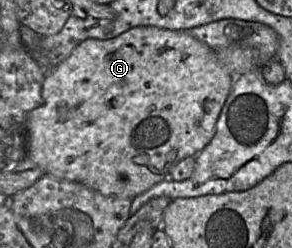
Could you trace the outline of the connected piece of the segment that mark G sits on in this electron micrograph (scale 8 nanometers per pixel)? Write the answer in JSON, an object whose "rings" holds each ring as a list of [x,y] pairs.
{"rings":[[[153,26],[133,27],[108,40],[86,39],[80,42],[70,56],[51,68],[42,85],[43,103],[30,111],[25,120],[27,158],[36,163],[45,175],[82,183],[105,196],[133,200],[155,184],[169,178],[170,170],[183,158],[193,157],[210,143],[216,122],[231,91],[234,78],[219,62],[215,50],[185,31]]]}

